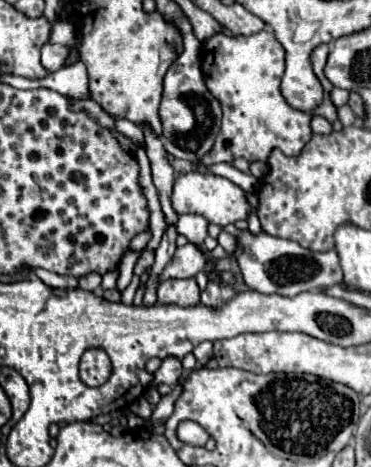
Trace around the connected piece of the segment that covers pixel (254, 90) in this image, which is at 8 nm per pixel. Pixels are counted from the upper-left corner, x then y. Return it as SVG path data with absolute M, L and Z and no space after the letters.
M262 29L250 37L230 37L218 33L202 43L202 73L208 91L220 101L224 117L222 127L216 137L214 147L206 157L202 157L202 165L212 165L226 161L230 163L236 157L244 157L246 161L266 161L270 149L278 147L286 155L298 155L306 141L312 135L310 119L314 115L322 115L328 121L336 119L336 107L330 101L332 85L324 77L324 63L328 57L328 45L318 45L312 55L314 75L320 79L324 87L324 101L312 111L300 111L286 103L280 93L280 79L284 75L284 47L276 41L270 29Z

